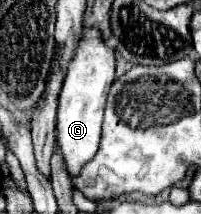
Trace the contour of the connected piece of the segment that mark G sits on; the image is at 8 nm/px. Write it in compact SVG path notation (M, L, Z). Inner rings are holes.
M89 28L81 34L81 42L67 68L67 76L59 94L59 108L57 108L57 146L61 150L65 170L69 178L77 178L81 168L93 160L99 148L101 138L101 122L105 112L105 102L109 88L115 76L115 54L107 48L101 40L99 30Z

